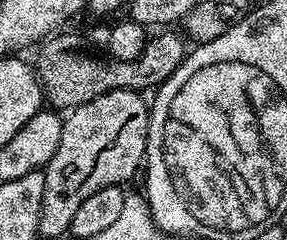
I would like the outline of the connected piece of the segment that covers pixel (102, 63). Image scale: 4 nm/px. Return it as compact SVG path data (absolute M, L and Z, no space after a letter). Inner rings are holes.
M58 32L40 43L41 55L35 61L38 78L41 79L43 98L50 107L68 112L74 106L82 106L95 96L103 96L116 90L152 91L166 82L179 69L187 53L187 42L180 33L157 32L150 37L141 55L135 60L115 60L104 53L96 54L85 47L85 42L77 34Z

